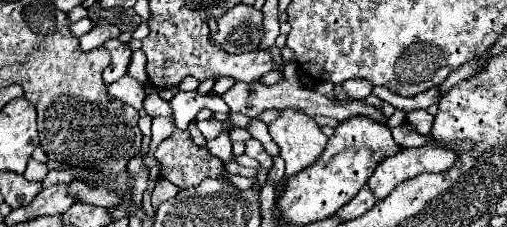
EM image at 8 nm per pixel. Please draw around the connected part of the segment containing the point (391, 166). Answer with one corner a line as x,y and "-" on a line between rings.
421,146
421,148
401,148
395,156
385,158
369,178
367,186
371,188
377,200
387,198
397,184
403,180
415,178
423,172
443,172
451,168
457,160
457,154
443,150
439,146

